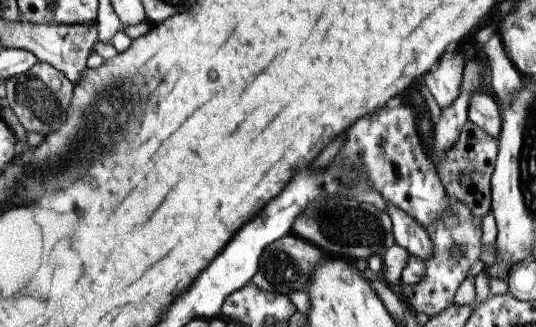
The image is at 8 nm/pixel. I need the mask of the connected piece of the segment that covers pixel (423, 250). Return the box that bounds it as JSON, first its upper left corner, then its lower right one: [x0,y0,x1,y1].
[386,201,434,260]

